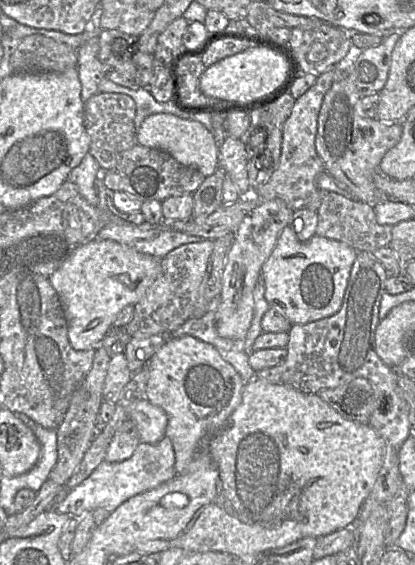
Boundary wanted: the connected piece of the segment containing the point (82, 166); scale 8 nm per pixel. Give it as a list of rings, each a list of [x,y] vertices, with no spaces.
[[[88,152],[82,162],[75,167],[67,177],[67,180],[74,183],[79,193],[86,201],[94,206],[98,205],[98,194],[96,192],[96,178],[100,177],[102,170],[94,156]]]

